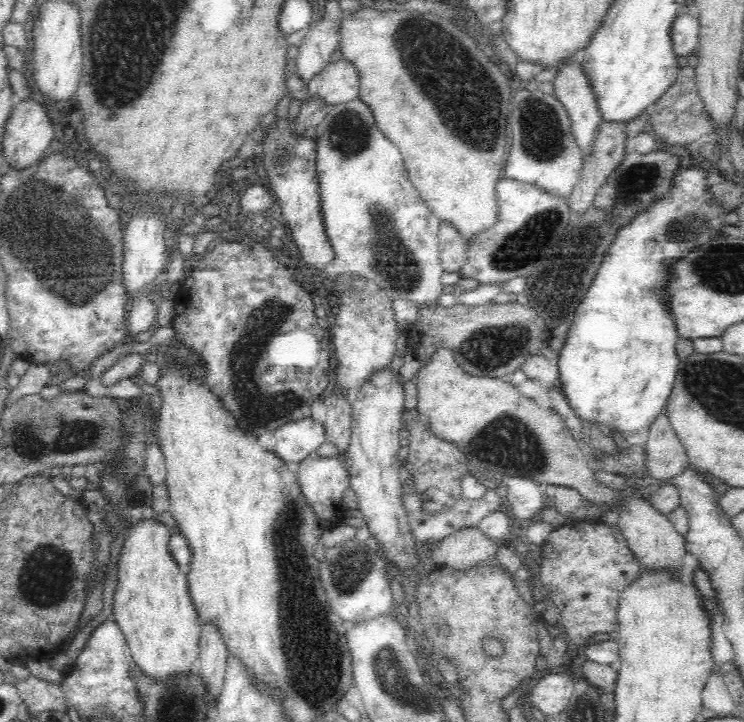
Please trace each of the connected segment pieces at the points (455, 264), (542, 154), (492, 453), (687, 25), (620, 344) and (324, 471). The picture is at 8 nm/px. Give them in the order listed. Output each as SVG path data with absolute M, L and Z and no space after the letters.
M439 221L439 250L441 265L446 272L458 272L460 267L466 264L467 242L454 225L447 221Z
M522 89L514 92L508 118L509 152L502 177L518 182L530 183L567 199L578 184L582 170L583 155L573 137L566 108L555 95L540 90L528 92Z
M438 347L416 374L416 410L433 434L446 442L453 443L468 460L484 460L487 466L508 476L522 476L534 480L538 485L554 484L572 488L590 505L616 510L622 506L616 492L606 487L596 477L596 469L574 441L562 417L552 409L540 407L532 398L524 397L516 391L512 383L500 378L490 378L466 374L453 358L453 351Z
M681 11L674 17L670 39L673 40L673 51L677 56L687 56L697 50L699 44L700 24L698 19Z
M698 168L680 170L674 187L640 211L626 226L621 227L608 252L604 255L596 276L575 310L565 341L557 352L559 389L573 413L587 428L588 422L627 437L647 432L650 425L664 411L671 393L679 363L677 357L677 327L668 305L668 260L685 257L690 250L716 237L720 218L726 209L710 202L706 196L706 172Z
M310 455L302 463L295 467L298 487L302 492L302 497L309 504L310 509L317 516L318 523L328 522L333 527L343 523L344 510L342 497L349 488L349 472L346 471L345 464L337 456L333 458L319 458Z

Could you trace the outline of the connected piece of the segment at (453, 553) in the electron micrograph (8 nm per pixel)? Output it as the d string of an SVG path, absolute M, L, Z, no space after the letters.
M467 527L442 537L428 560L434 563L435 568L449 566L466 571L470 567L493 562L499 546L477 527Z

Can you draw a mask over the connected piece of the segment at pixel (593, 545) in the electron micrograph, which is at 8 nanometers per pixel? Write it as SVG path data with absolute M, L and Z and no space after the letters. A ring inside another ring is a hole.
M600 520L571 521L552 530L541 550L543 563L538 579L555 604L558 625L565 630L566 638L586 647L586 641L595 632L614 635L618 631L618 604L622 592L642 572L619 526Z

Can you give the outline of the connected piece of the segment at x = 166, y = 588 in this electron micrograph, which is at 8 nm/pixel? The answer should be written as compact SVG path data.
M145 519L144 521L136 522L135 526L128 532L128 537L124 540L124 545L121 549L120 558L118 560L117 574L118 585L116 586L115 596L113 598L113 615L114 620L118 623L118 626L122 629L127 642L127 651L133 660L133 664L141 667L145 671L149 678L154 679L166 679L171 675L178 675L179 673L187 673L191 669L197 668L199 658L199 642L201 636L201 626L197 609L193 605L192 599L190 599L190 588L186 575L182 575L180 567L174 562L172 554L169 553L169 538L170 533L168 528L157 522L156 520Z

